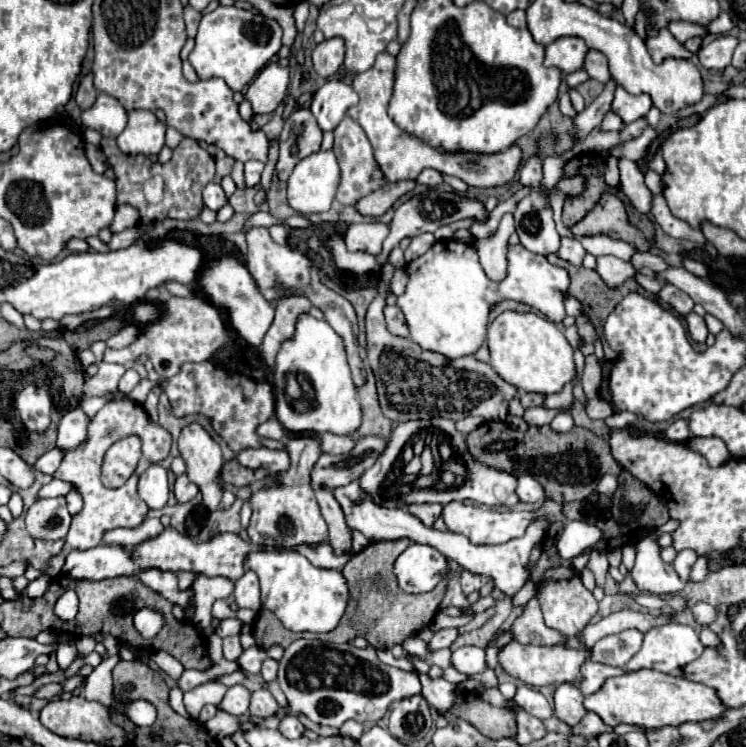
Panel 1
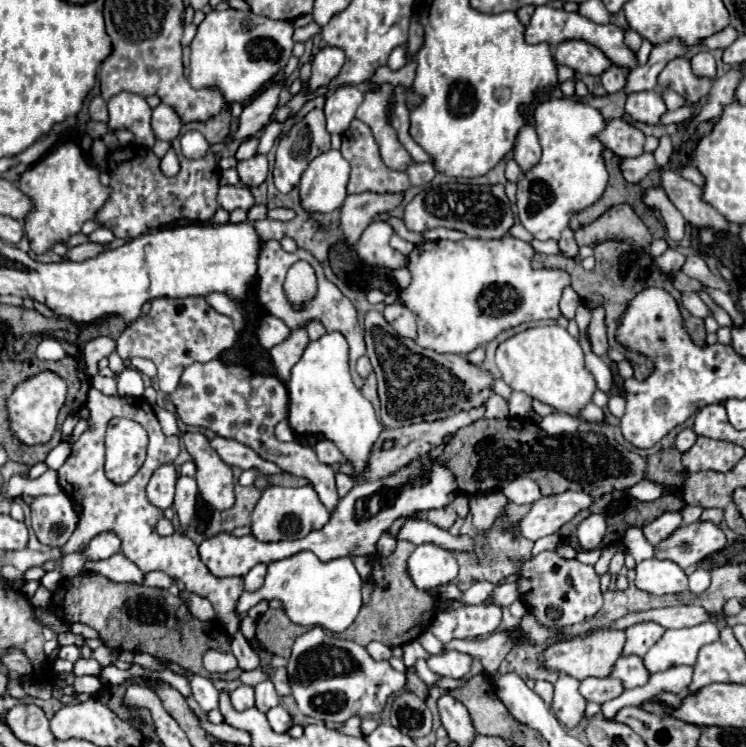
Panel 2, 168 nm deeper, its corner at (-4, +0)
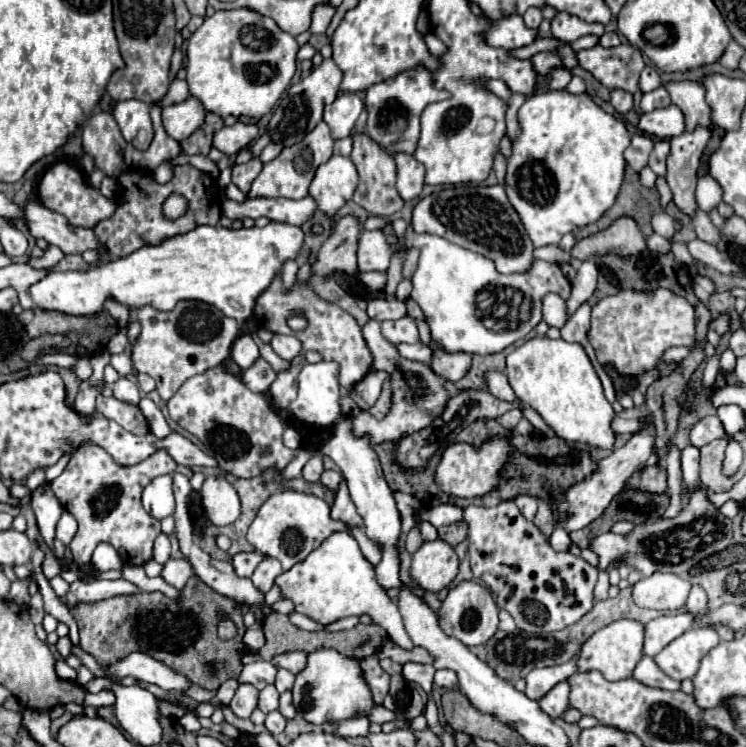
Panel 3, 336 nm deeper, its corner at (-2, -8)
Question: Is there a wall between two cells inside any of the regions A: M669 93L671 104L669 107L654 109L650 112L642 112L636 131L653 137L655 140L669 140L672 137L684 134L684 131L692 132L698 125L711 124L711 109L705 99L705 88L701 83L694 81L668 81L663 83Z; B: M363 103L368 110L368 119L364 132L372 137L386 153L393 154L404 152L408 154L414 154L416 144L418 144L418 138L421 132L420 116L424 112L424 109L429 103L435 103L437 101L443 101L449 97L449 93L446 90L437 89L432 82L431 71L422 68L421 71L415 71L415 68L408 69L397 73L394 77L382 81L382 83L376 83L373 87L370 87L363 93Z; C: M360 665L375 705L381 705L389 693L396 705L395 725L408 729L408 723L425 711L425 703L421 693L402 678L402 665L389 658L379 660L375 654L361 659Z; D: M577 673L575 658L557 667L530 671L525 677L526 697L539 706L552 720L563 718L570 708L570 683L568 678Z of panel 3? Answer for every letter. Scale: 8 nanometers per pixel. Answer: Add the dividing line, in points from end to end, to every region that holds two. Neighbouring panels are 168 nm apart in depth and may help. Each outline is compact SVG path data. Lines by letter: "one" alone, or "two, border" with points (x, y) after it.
A: two, border (671, 104), (682, 113), (685, 130)
B: one
C: two, border (379, 660), (379, 664), (389, 675), (389, 692)
D: two, border (567, 680), (558, 682), (539, 702)

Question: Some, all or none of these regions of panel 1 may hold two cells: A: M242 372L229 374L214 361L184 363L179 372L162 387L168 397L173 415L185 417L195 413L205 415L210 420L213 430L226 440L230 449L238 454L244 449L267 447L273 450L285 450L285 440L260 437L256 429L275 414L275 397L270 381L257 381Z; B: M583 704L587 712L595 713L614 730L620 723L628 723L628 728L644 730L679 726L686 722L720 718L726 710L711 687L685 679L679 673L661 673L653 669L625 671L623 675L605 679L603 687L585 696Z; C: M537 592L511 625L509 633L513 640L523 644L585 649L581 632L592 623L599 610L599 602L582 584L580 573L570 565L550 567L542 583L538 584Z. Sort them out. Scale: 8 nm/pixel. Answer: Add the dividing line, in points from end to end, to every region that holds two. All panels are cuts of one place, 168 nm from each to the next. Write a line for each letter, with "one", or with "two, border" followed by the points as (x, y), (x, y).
A: one
B: one
C: two, border (538, 593), (542, 620), (562, 636), (564, 640), (561, 644)

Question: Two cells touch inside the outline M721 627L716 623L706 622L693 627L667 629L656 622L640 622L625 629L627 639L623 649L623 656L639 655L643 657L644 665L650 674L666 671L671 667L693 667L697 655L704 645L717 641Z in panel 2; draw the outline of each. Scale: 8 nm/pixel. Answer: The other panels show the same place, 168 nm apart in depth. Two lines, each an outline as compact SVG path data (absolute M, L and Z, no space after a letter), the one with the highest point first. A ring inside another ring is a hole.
M640 622L625 629L627 639L623 649L623 656L639 655L644 657L653 645L658 642L667 630L656 622Z
M706 622L693 627L671 628L644 655L644 665L650 674L666 671L671 667L693 667L704 645L717 641L721 627Z

